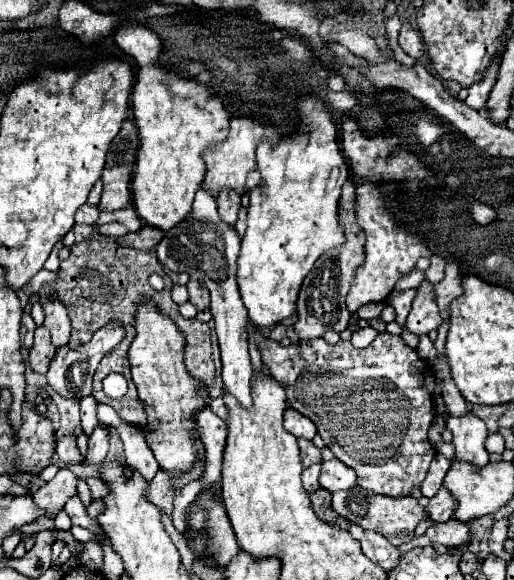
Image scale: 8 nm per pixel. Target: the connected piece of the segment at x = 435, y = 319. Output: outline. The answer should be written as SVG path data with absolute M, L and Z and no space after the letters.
M423 280L419 286L419 296L413 300L413 308L405 322L405 328L409 328L417 336L429 334L431 330L437 330L443 324L443 318L437 310L431 292L433 292L433 284Z

